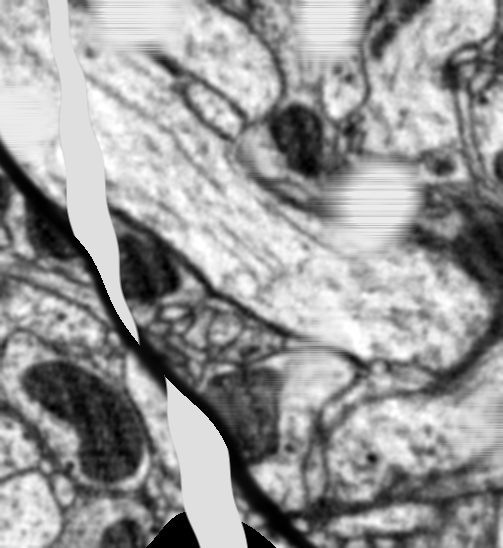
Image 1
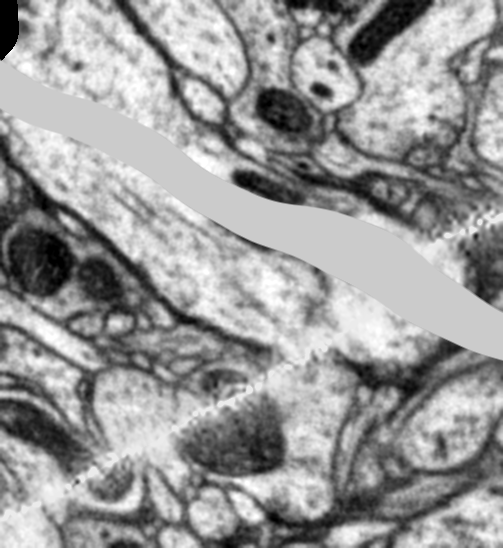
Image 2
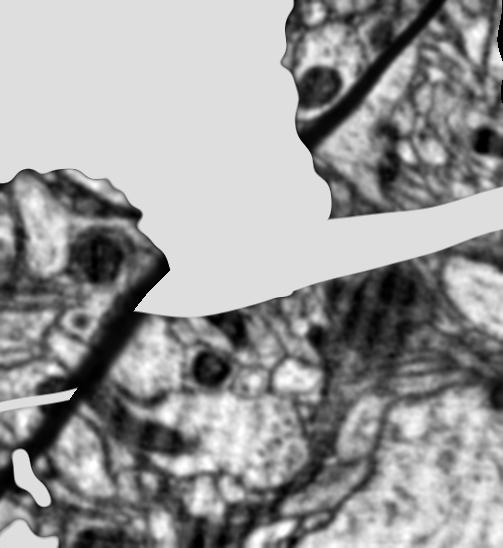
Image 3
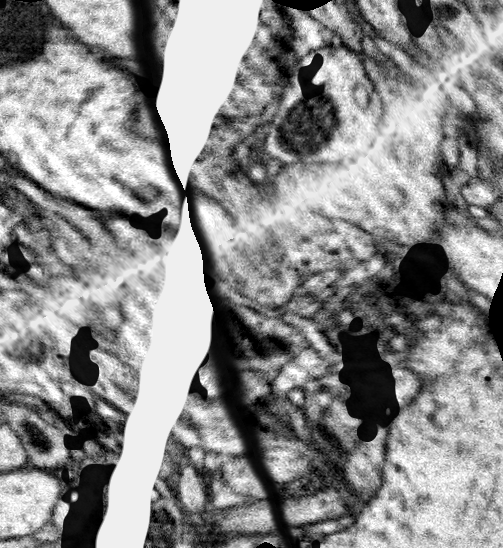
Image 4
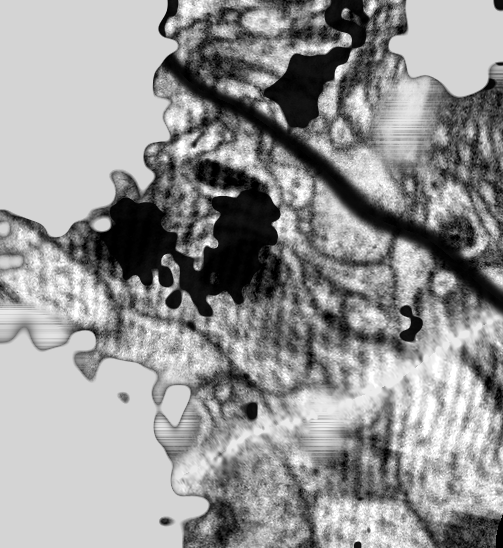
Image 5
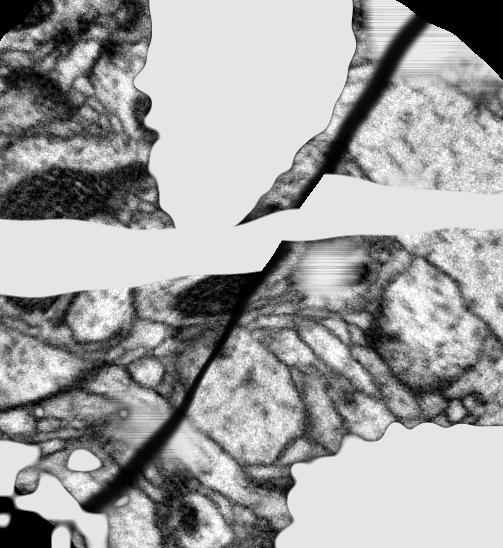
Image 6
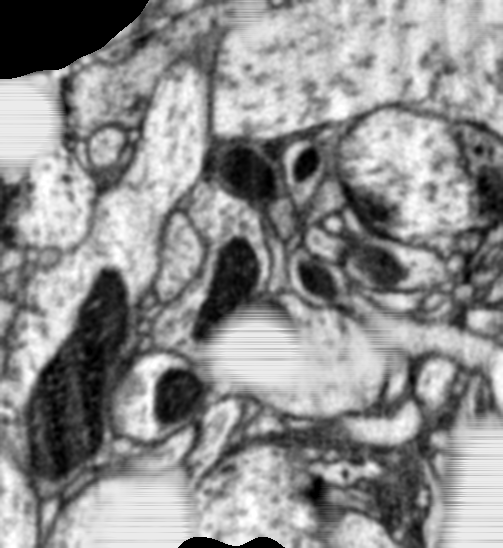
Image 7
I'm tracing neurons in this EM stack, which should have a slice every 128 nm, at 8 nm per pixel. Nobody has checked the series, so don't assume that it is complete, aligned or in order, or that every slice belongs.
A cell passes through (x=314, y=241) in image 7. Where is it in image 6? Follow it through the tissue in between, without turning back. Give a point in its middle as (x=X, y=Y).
(x=330, y=347)

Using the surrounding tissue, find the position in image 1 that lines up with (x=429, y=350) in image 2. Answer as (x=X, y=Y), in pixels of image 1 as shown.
(x=439, y=339)

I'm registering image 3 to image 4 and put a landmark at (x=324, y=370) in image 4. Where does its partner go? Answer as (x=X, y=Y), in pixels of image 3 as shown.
(x=315, y=385)

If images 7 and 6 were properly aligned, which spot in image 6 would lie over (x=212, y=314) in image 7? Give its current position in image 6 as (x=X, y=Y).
(x=184, y=294)

